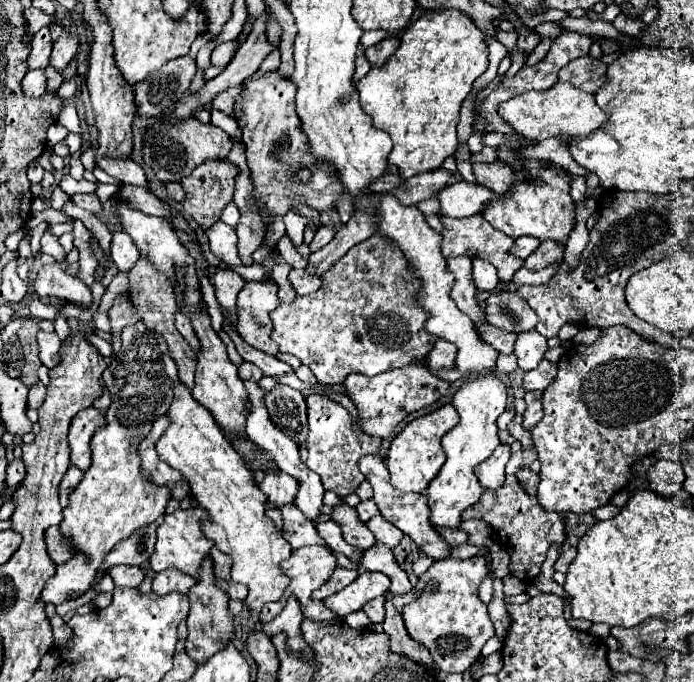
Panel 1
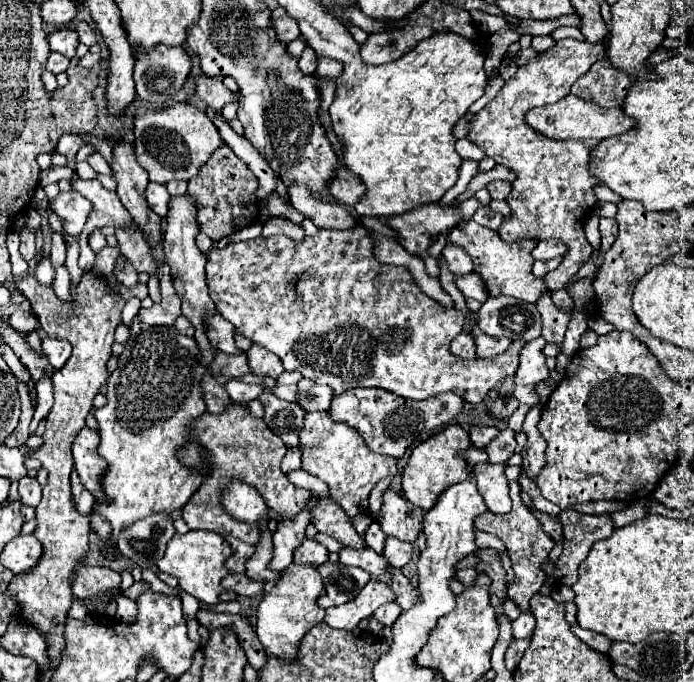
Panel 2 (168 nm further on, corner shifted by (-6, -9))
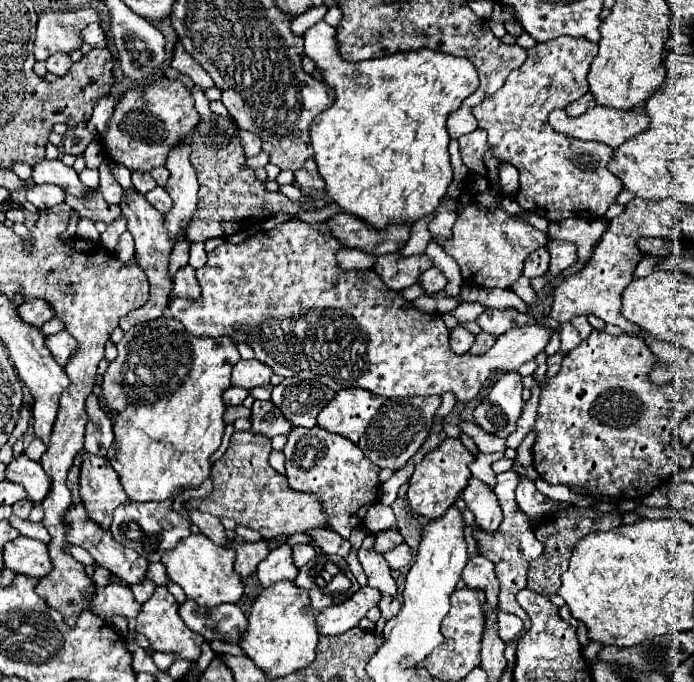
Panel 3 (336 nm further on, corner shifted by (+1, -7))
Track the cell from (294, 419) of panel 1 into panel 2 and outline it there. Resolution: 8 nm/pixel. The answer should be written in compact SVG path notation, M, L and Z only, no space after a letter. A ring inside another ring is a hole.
M263 390L259 402L265 408L265 424L269 426L269 430L277 434L287 448L295 448L299 426L303 426L305 412L295 402L275 398L269 390Z

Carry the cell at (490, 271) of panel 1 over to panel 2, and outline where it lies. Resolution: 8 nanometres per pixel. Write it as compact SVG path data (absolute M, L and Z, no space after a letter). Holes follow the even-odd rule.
M471 272L471 274L465 274L465 276L457 276L455 278L455 286L465 298L475 298L479 302L485 302L489 298L489 294L485 290L485 282L477 272Z

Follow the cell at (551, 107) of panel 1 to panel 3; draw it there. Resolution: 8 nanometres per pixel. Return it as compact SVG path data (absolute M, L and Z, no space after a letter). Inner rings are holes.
M596 106L596 108L590 108L586 114L578 116L578 118L568 118L564 108L556 108L550 112L548 116L550 120L550 126L556 130L556 132L562 132L566 136L572 136L572 138L580 138L580 140L596 140L596 142L604 142L608 144L610 148L618 148L620 144L624 144L626 140L634 138L638 132L646 130L648 128L648 120L646 120L646 110L642 106L636 106L632 108L630 112L620 112L616 108L602 108L602 106Z

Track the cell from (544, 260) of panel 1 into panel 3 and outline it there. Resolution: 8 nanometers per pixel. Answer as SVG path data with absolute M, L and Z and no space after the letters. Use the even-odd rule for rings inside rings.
M538 248L526 258L526 262L524 262L524 276L526 278L544 276L548 272L548 266L550 266L550 256L548 256L546 248Z

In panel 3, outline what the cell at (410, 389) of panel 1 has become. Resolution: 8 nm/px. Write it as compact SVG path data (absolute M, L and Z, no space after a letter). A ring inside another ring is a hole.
M346 388L332 398L332 404L326 404L322 408L318 416L318 426L350 438L376 466L400 470L428 438L440 404L440 396L412 396L404 400L388 400L362 388Z

